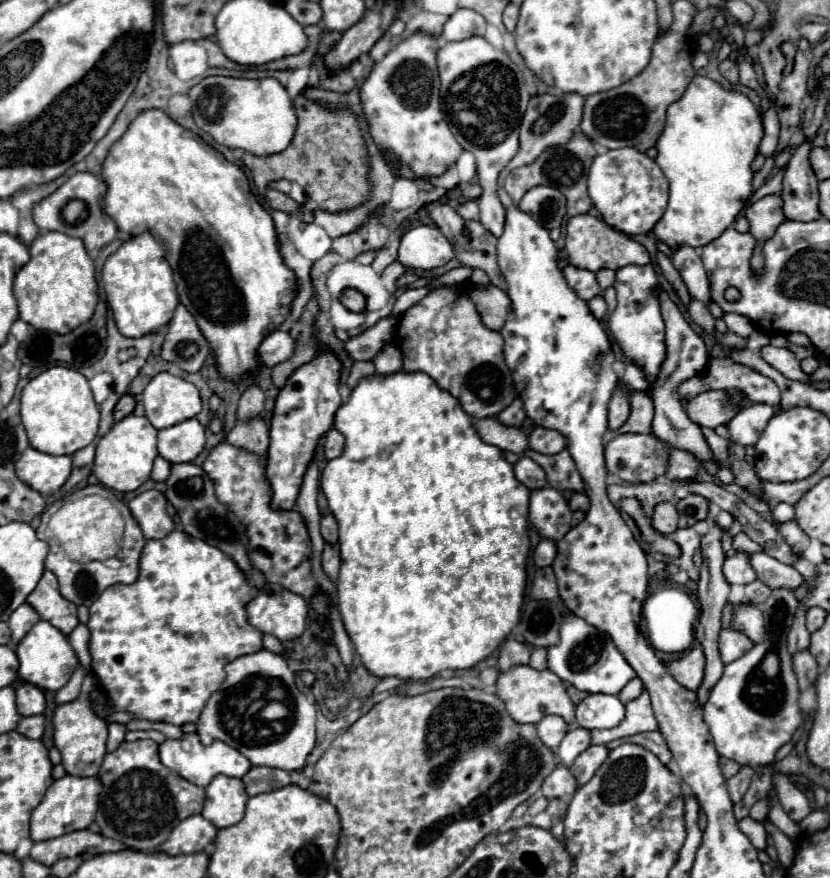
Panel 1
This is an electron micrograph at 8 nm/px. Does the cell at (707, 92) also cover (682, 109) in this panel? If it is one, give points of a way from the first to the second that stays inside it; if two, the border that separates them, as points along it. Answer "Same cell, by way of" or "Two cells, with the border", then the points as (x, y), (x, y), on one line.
Same cell, by way of (696, 101)

